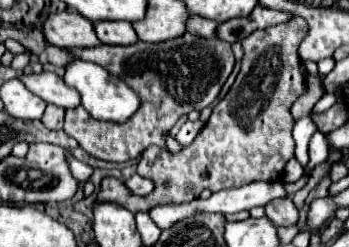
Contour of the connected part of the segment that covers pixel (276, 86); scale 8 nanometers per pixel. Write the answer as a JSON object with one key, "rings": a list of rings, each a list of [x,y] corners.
{"rings":[[[296,16],[290,22],[276,24],[272,28],[264,28],[264,30],[256,30],[248,38],[244,38],[242,40],[244,58],[242,58],[240,74],[238,74],[236,82],[232,84],[232,90],[214,106],[210,120],[200,130],[200,134],[194,138],[194,142],[176,154],[172,154],[160,146],[148,146],[148,150],[142,152],[140,162],[138,162],[138,174],[144,178],[150,178],[154,182],[154,192],[150,192],[148,196],[134,196],[128,192],[128,188],[120,180],[104,178],[102,188],[98,192],[98,200],[100,202],[116,202],[116,204],[124,206],[126,210],[130,210],[132,214],[138,214],[138,212],[150,212],[152,208],[156,208],[160,204],[192,202],[206,188],[210,192],[218,192],[224,188],[238,188],[238,186],[244,186],[244,184],[250,184],[256,180],[278,182],[282,178],[286,162],[294,156],[294,150],[292,150],[294,142],[292,142],[292,134],[290,134],[294,118],[290,114],[290,106],[304,92],[304,74],[306,72],[304,72],[304,68],[300,64],[300,56],[298,56],[298,44],[304,36],[306,36],[306,22]]]}

